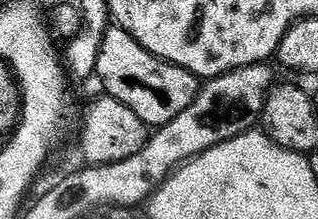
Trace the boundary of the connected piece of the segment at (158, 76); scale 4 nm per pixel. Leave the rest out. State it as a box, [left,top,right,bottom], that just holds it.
[97,25,200,128]

